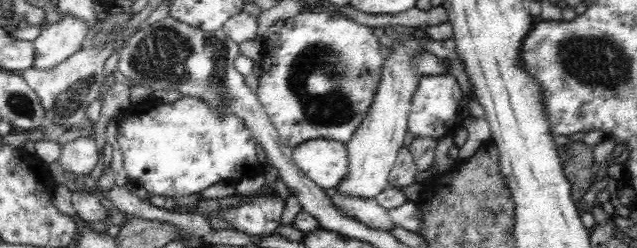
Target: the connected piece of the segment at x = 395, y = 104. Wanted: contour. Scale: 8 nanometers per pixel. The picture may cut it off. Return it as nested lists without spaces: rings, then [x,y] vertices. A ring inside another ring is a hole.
[[[410,35],[404,37],[402,45],[394,45],[390,51],[390,59],[385,59],[382,67],[381,81],[378,93],[374,95],[374,103],[363,117],[362,123],[346,144],[348,154],[348,175],[333,189],[338,194],[350,197],[372,199],[389,185],[388,178],[398,149],[404,143],[407,129],[407,117],[411,107],[411,100],[418,85],[418,75],[414,63],[410,61],[410,53],[420,53],[422,47]]]

